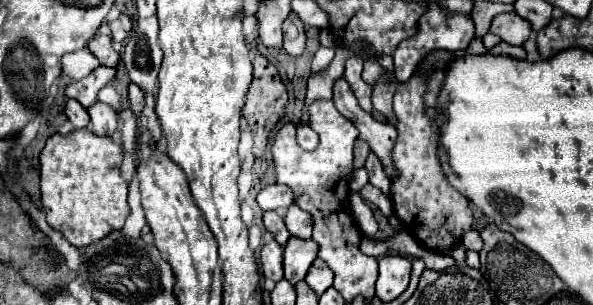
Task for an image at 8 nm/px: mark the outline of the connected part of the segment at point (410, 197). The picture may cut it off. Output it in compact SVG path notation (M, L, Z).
M416 68L414 76L402 84L398 84L394 94L394 112L398 118L396 130L398 140L394 146L394 164L398 170L398 178L392 180L392 204L394 212L400 220L410 220L412 234L432 250L446 250L450 246L460 244L464 230L472 226L472 208L468 198L452 188L444 176L440 158L438 158L438 130L426 118L424 94L428 92L428 74Z

